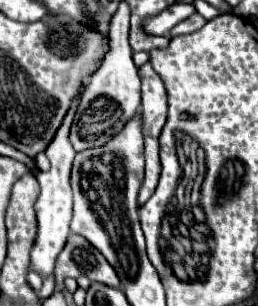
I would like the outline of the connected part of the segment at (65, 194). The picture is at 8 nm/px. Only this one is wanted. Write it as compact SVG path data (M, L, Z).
M79 96L75 98L75 104L71 106L71 112L67 114L67 120L63 120L63 128L55 134L55 140L45 150L47 158L51 160L51 170L37 174L37 182L41 186L41 194L35 202L35 216L37 216L37 236L31 248L31 270L37 272L41 278L47 278L53 272L55 256L59 256L59 248L63 248L63 242L69 236L69 222L71 222L71 184L69 184L69 172L71 172L71 160L75 156L75 150L69 142L69 126L75 114L75 108L79 104Z

